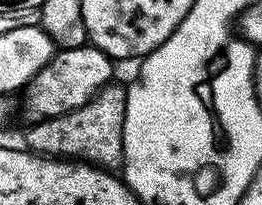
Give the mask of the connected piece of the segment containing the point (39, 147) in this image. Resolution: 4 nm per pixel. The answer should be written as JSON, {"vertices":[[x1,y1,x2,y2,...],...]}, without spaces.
{"vertices":[[108,85,100,89,85,105,52,119,32,122,27,131,26,146,30,150,51,157,70,157,86,161,104,169,115,169,123,161,123,126,127,92,121,86]]}

